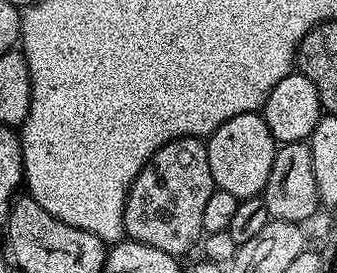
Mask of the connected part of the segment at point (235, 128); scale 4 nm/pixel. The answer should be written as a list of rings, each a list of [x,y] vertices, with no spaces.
[[[260,112],[227,119],[227,123],[223,123],[207,139],[207,163],[211,163],[214,186],[238,199],[262,196],[267,187],[267,175],[271,175],[271,163],[275,163],[278,144]]]

